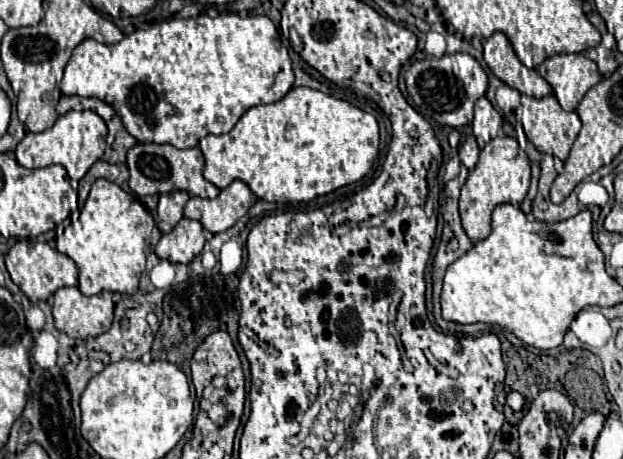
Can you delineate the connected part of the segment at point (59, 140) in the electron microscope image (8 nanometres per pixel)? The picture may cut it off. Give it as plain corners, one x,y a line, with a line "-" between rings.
70,110
64,116
58,116
56,124
40,134
28,132
22,142
16,146
16,160
24,168
44,168
52,164
60,164
66,168
70,180
78,182
90,166
102,158
106,148
106,124
96,112
74,112

